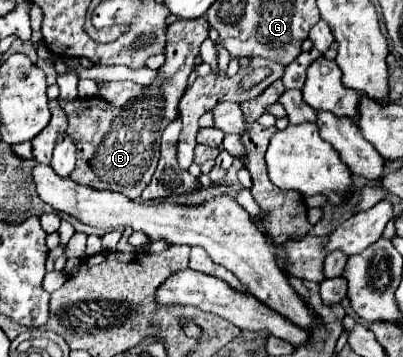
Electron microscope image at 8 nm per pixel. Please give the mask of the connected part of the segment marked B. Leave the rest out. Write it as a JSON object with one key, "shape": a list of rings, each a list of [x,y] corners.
{"shape":[[[204,16],[198,20],[178,18],[174,24],[170,24],[166,64],[160,68],[160,78],[152,86],[146,86],[144,96],[140,96],[136,102],[118,108],[110,106],[110,102],[98,96],[86,100],[76,98],[70,102],[62,100],[62,108],[68,114],[70,136],[74,136],[78,144],[78,160],[70,178],[82,184],[90,184],[92,188],[122,192],[130,200],[136,200],[142,194],[142,188],[150,182],[158,162],[162,128],[166,128],[166,124],[178,116],[178,102],[194,68],[194,56],[198,54],[200,44],[208,38],[208,32],[210,24]]]}

